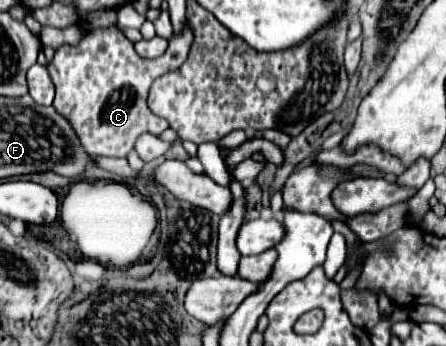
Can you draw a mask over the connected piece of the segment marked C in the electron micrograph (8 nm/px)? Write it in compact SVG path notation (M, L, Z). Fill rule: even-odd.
M118 28L88 30L76 46L64 44L56 48L48 72L56 86L54 108L62 114L76 132L82 148L88 154L102 154L112 158L126 158L142 132L162 134L168 122L150 112L146 98L152 82L176 68L186 60L192 44L190 28L180 36L172 36L164 56L144 60Z

